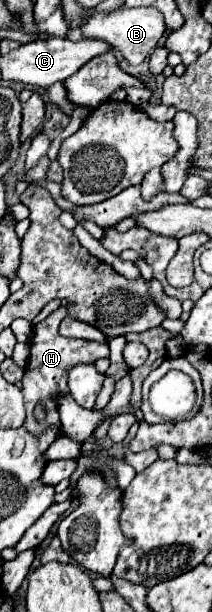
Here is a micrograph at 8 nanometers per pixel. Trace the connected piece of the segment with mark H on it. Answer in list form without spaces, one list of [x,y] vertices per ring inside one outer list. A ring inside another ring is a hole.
[[[59,307],[53,313],[49,313],[43,321],[35,323],[33,327],[33,335],[29,341],[29,363],[25,367],[25,375],[23,375],[23,397],[25,397],[25,409],[27,409],[27,419],[23,423],[23,427],[31,433],[31,435],[39,435],[51,427],[59,429],[61,421],[59,421],[59,409],[57,409],[57,397],[67,395],[69,387],[67,387],[67,375],[75,365],[89,365],[95,363],[101,357],[109,357],[109,347],[107,343],[103,343],[103,347],[93,347],[91,341],[79,341],[79,339],[67,339],[59,335],[59,323],[67,317],[67,307]],[[37,403],[45,403],[47,409],[47,419],[43,423],[35,423],[33,419],[33,409]]]

